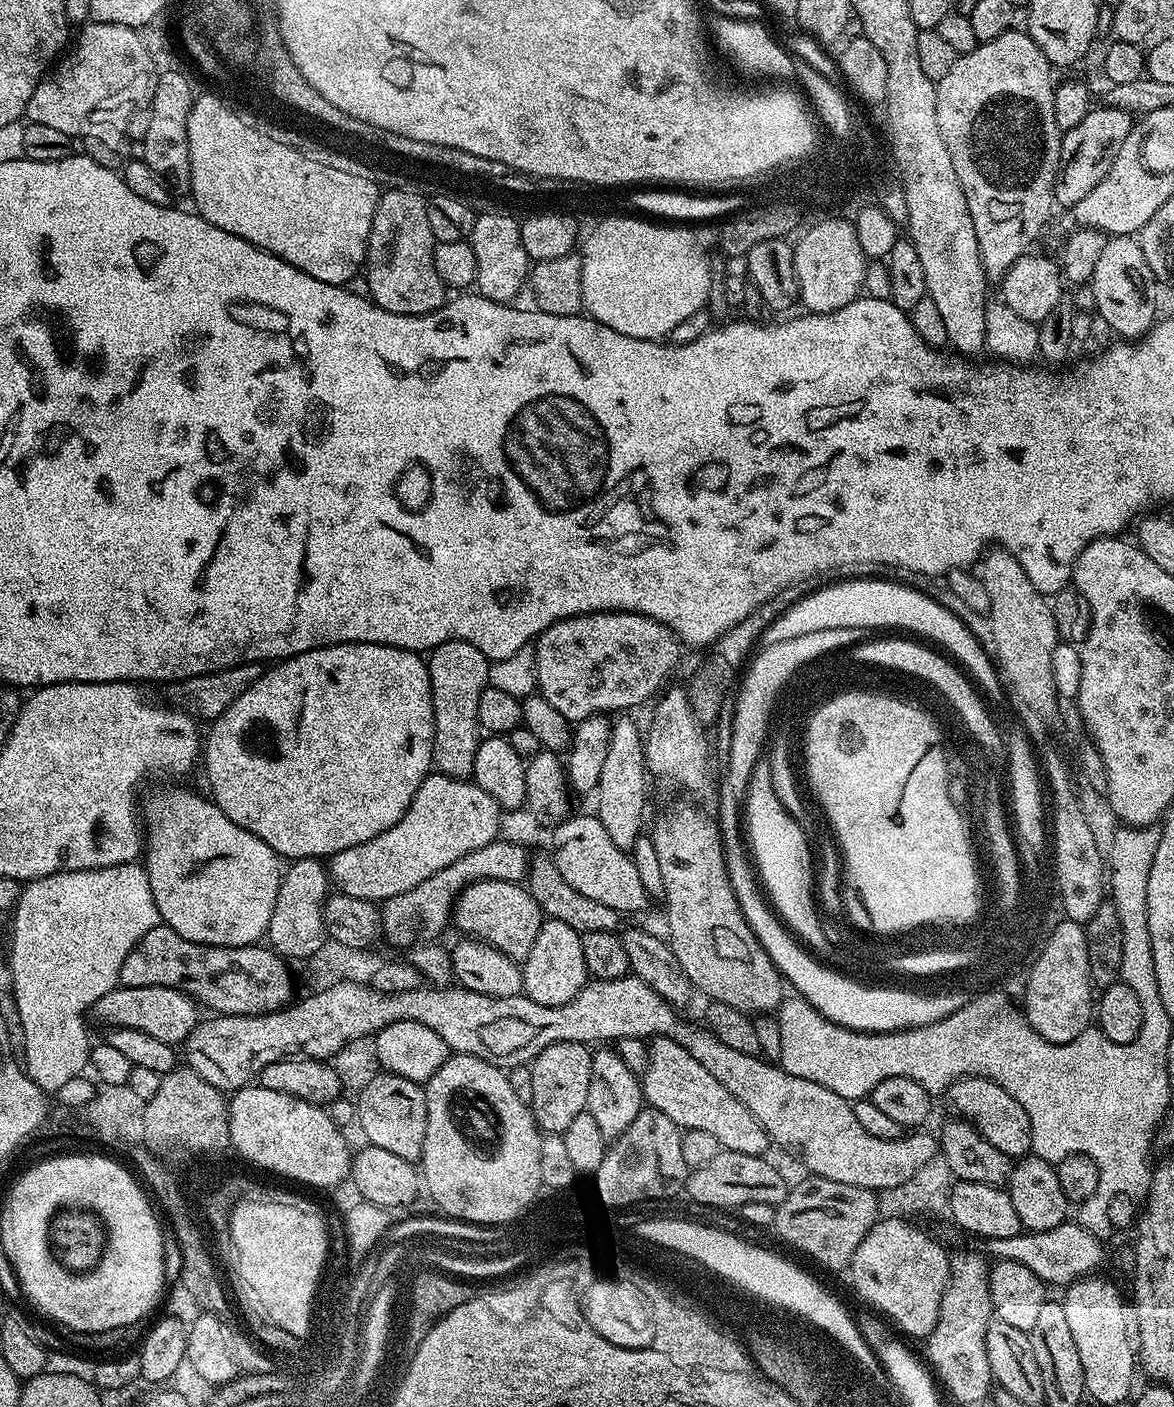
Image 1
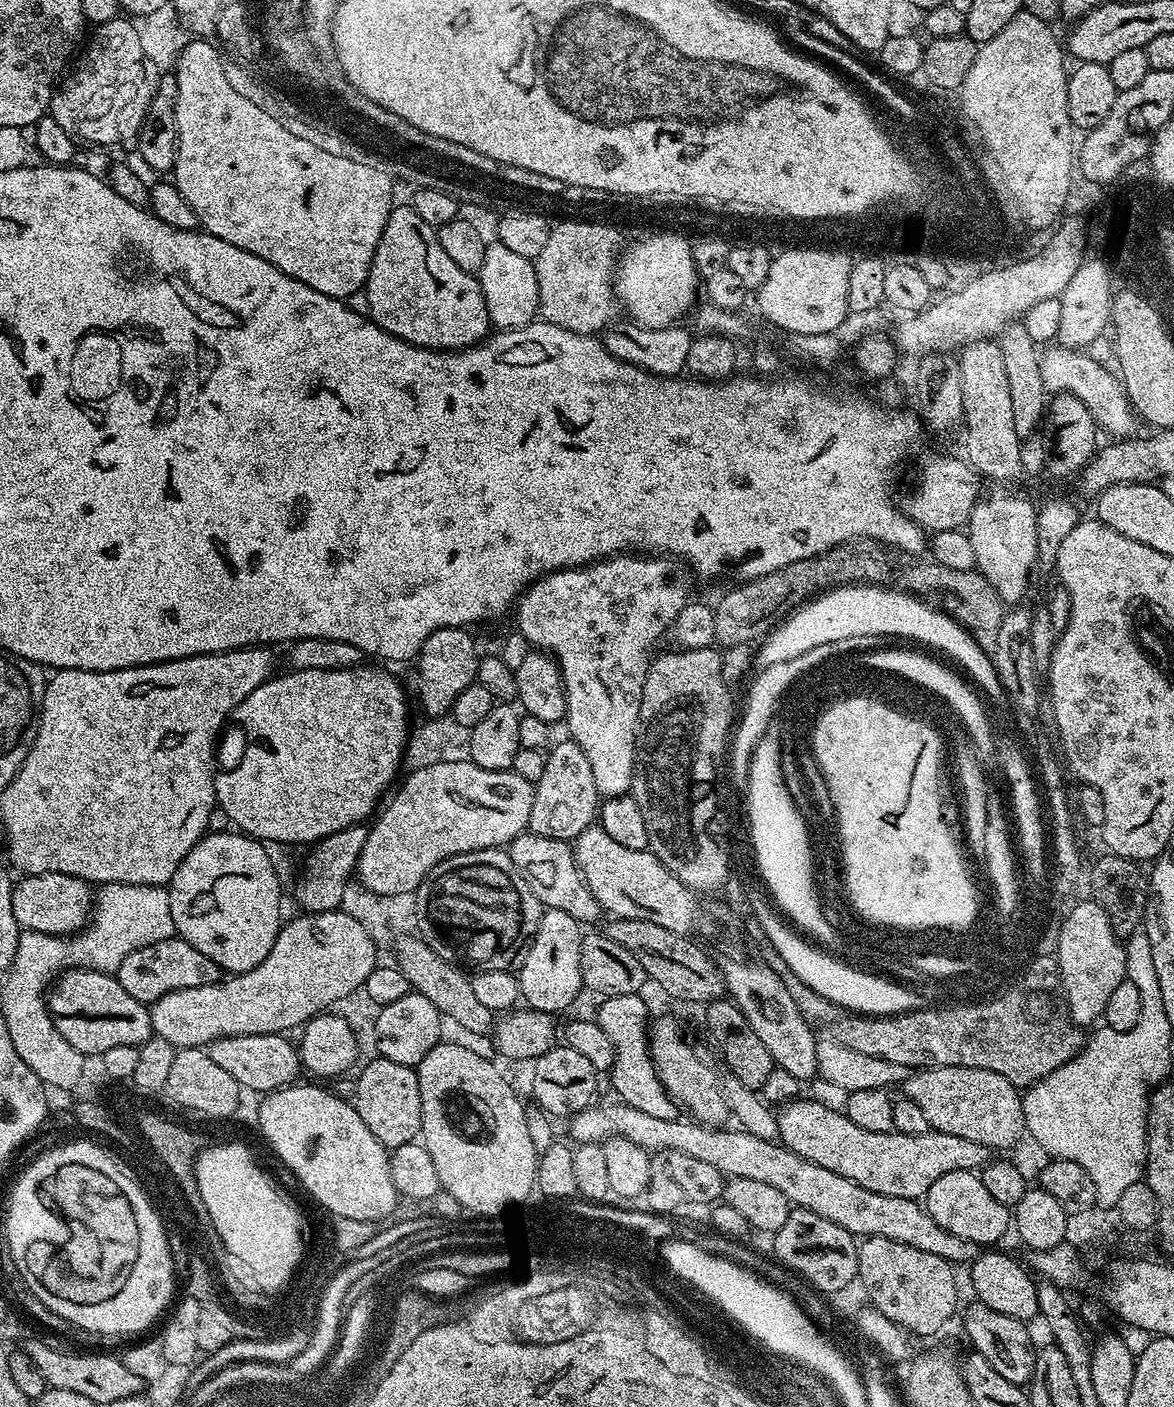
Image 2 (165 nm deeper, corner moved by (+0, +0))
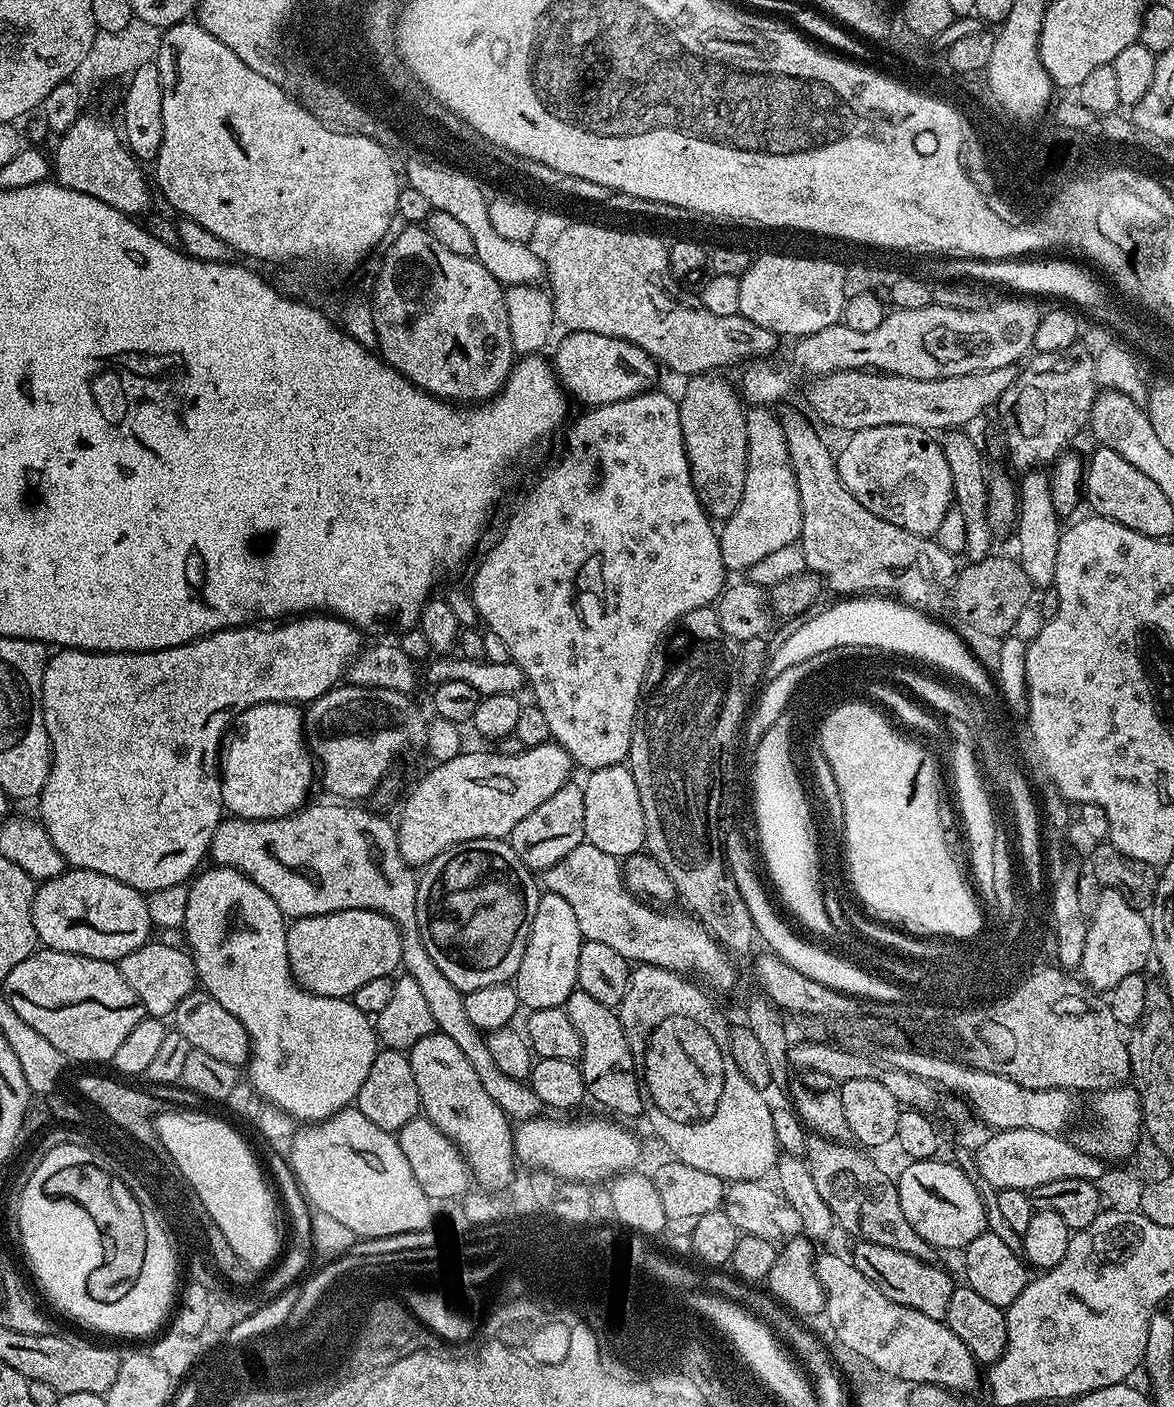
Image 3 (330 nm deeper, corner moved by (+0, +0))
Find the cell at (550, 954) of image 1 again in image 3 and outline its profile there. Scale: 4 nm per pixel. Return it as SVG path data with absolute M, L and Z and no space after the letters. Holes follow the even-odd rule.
M545 891L538 902L538 910L534 910L534 922L526 950L514 977L516 993L525 1009L561 1007L568 1000L568 995L577 991L581 943L578 922L574 918L574 906L570 906L566 898L558 898L558 894Z

